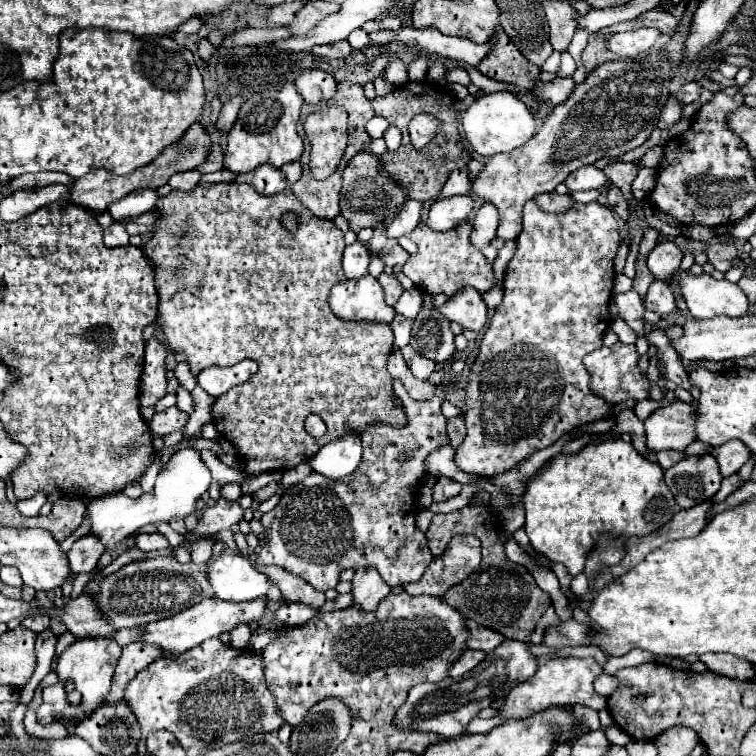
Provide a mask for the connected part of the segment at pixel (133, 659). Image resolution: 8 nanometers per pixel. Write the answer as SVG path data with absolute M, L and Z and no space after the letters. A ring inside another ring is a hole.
M133 641L123 647L123 655L119 657L119 663L115 667L115 675L111 681L111 691L103 703L115 703L115 699L123 699L123 691L127 683L151 661L163 657L163 651L159 647L147 647L147 643Z

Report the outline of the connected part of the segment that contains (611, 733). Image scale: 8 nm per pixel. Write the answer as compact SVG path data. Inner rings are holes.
M613 724L612 726L605 729L605 735L611 744L625 746L631 741L631 736L623 731L618 725Z

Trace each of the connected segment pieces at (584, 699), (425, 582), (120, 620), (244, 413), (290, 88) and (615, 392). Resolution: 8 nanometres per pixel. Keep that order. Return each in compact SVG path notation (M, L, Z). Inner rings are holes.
M567 657L567 659L547 659L545 663L539 665L537 673L519 683L515 689L511 689L511 693L505 699L505 705L499 709L499 717L507 719L525 719L535 715L537 711L545 711L549 707L557 707L557 705L587 705L591 709L603 709L607 705L607 699L597 695L593 691L593 679L599 677L603 673L603 667L595 663L595 659L587 657L587 659L575 659L575 657Z
M455 535L455 537L449 541L449 545L447 545L447 549L443 551L443 555L433 557L433 561L431 561L431 565L427 567L425 575L423 575L419 581L415 581L415 583L403 585L403 589L405 589L409 595L413 595L413 597L415 597L415 595L443 597L443 593L445 593L449 587L453 587L453 585L461 583L463 579L467 579L467 577L479 567L479 563L481 563L481 541L479 541L475 535Z
M155 557L147 561L137 561L121 567L117 571L117 583L111 577L105 577L101 591L95 595L99 607L107 615L107 619L115 625L115 629L147 625L159 619L167 619L177 611L183 611L205 597L213 597L211 585L207 583L207 567L187 563L181 565L173 557Z
M245 183L197 185L187 193L173 189L167 197L159 199L155 209L163 213L161 229L153 231L153 237L143 249L155 263L155 285L159 293L157 323L171 351L185 353L195 377L213 365L231 366L243 359L257 359L259 363L259 371L249 381L217 397L211 419L219 435L239 451L241 459L247 459L247 471L241 471L243 477L291 469L309 461L329 441L345 433L363 435L373 423L403 427L405 411L395 401L393 377L387 371L389 351L393 349L389 325L341 321L329 309L329 289L345 279L341 269L345 249L343 231L333 221L311 215L293 193L261 195ZM285 211L301 217L295 233L285 231L279 223ZM185 221L189 223L189 231L183 235ZM313 413L327 425L327 433L321 439L311 437L303 429L305 419Z
M287 81L277 87L269 87L261 93L249 97L229 131L229 145L225 153L225 169L243 175L255 171L255 167L269 163L273 167L281 167L285 163L299 161L303 155L303 141L297 135L299 111L303 105L303 97L299 95L295 83Z
M615 343L611 347L601 347L593 353L589 353L583 363L587 367L587 371L591 373L591 389L605 397L609 403L623 403L627 399L637 399L637 401L643 401L649 397L649 381L647 377L639 371L637 367L637 361L639 361L639 355L637 355L637 349L635 345L625 345L625 343Z

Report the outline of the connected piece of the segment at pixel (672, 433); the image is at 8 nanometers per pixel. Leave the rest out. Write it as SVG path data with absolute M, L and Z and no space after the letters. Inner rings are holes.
M681 399L659 407L645 419L647 449L653 453L663 449L685 451L685 447L695 441L695 421L697 409Z

